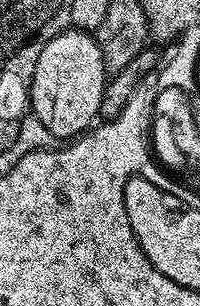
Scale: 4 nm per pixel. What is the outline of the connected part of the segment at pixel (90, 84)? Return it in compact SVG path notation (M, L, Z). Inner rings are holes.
M71 27L56 35L56 39L40 51L40 59L36 59L36 71L30 84L33 116L38 117L56 139L77 138L99 120L107 80L97 40L89 32Z

